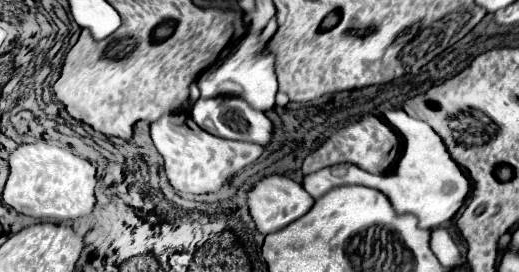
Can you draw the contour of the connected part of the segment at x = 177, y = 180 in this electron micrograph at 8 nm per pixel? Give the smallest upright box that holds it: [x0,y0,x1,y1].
[151,112,263,194]

